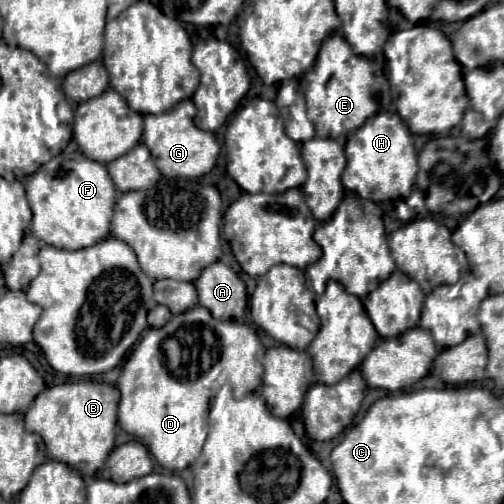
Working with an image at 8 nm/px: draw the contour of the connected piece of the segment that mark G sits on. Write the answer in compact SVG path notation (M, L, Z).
M182 100L170 112L144 116L142 140L150 148L156 168L166 178L200 178L200 176L208 174L216 164L216 158L220 154L220 146L218 146L212 132L204 132L194 126L194 120L192 120L194 114L196 114L194 102Z

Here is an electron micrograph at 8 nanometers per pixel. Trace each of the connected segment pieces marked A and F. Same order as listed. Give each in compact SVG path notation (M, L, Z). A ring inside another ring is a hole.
M224 262L206 266L194 286L198 288L198 304L208 308L216 320L244 316L248 306L246 286Z
M80 152L58 154L42 164L38 172L24 180L28 204L32 208L32 234L56 248L88 248L110 234L110 220L116 202L116 188L106 166Z

